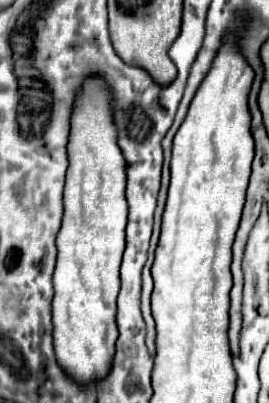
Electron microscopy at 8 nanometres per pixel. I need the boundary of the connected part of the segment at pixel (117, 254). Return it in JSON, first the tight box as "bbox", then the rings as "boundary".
{"bbox":[53,78,127,386],"boundary":[[[91,78],[75,102],[71,116],[69,136],[69,170],[65,184],[65,214],[63,226],[57,234],[57,268],[53,274],[55,298],[53,298],[53,346],[55,358],[61,370],[79,386],[97,384],[109,376],[111,358],[115,358],[115,342],[119,328],[115,322],[117,294],[119,294],[119,266],[125,250],[125,224],[127,224],[127,202],[125,202],[125,158],[117,146],[117,128],[111,118],[111,94],[109,88],[99,80]]]}

